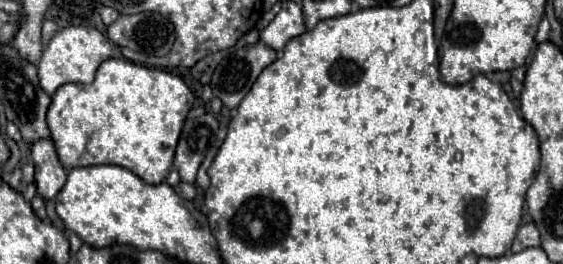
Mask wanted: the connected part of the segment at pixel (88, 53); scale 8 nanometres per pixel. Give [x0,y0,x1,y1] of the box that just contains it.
[37,26,113,96]

